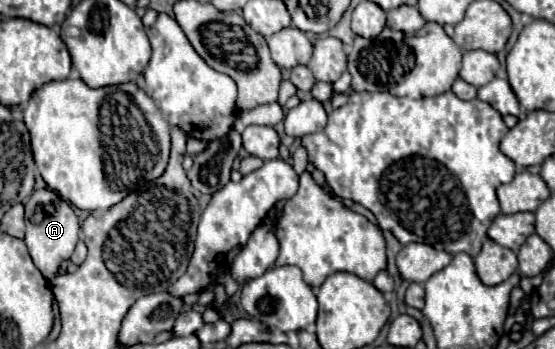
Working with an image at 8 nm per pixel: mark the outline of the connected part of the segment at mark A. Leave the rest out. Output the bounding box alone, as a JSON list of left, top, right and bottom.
[26,189,80,279]

